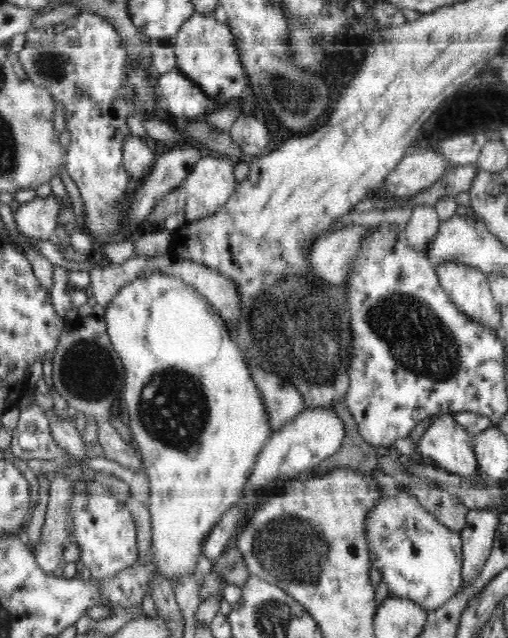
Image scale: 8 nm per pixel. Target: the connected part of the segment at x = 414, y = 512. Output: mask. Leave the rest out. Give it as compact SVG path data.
M400 490L398 496L386 496L386 502L382 502L382 506L378 506L378 522L374 522L374 526L370 526L370 538L374 538L374 562L378 562L378 570L381 572L384 584L389 588L391 597L406 598L422 609L435 610L443 606L446 602L449 602L450 598L462 590L461 574L463 572L463 551L461 535L458 532L449 530L436 518L432 517L432 514L429 514L428 510L425 510L424 506L421 506L420 502L412 494Z

